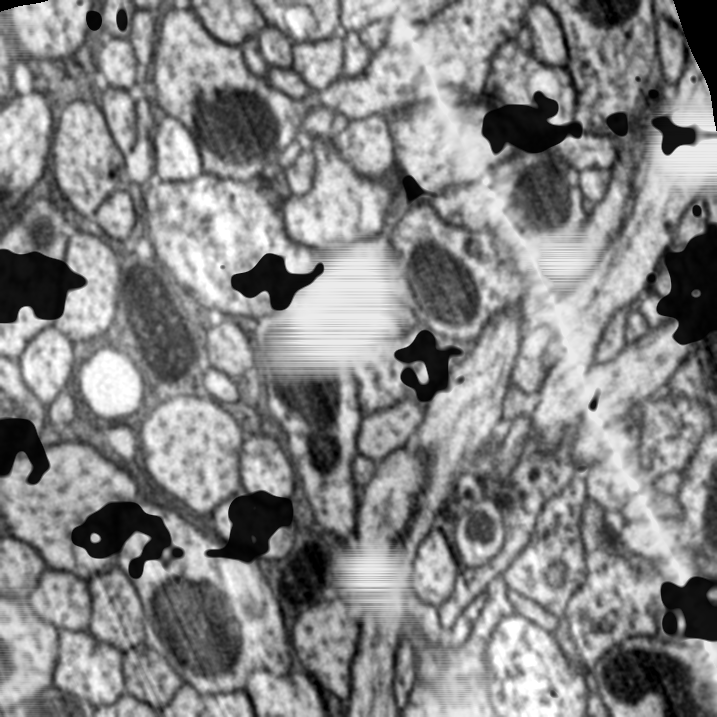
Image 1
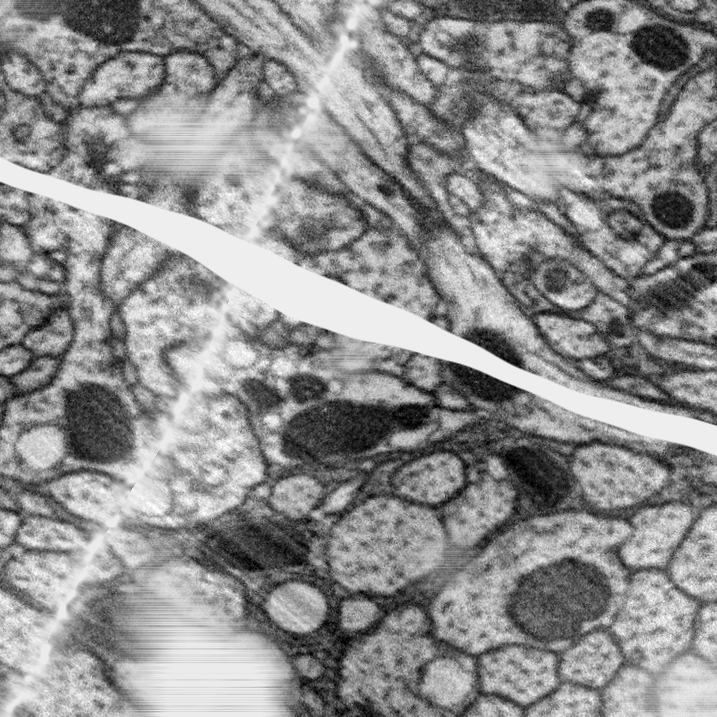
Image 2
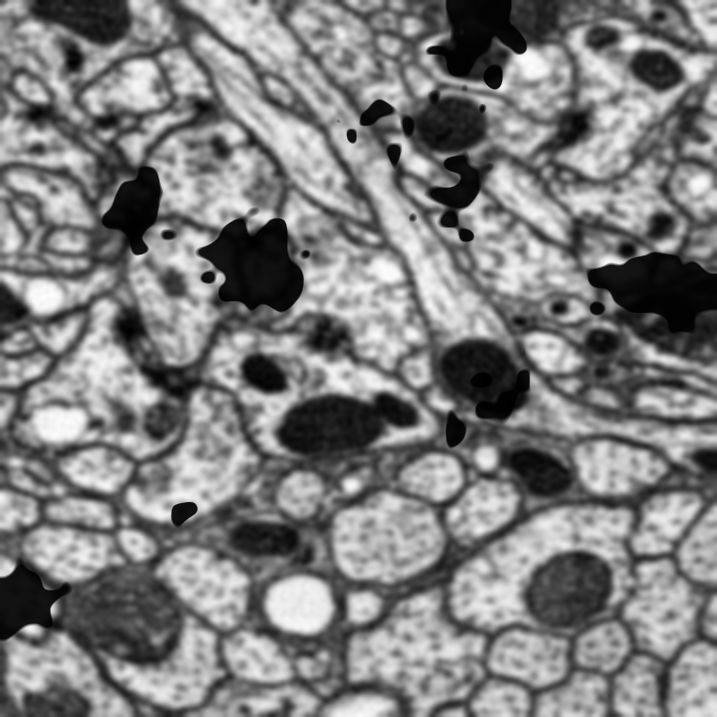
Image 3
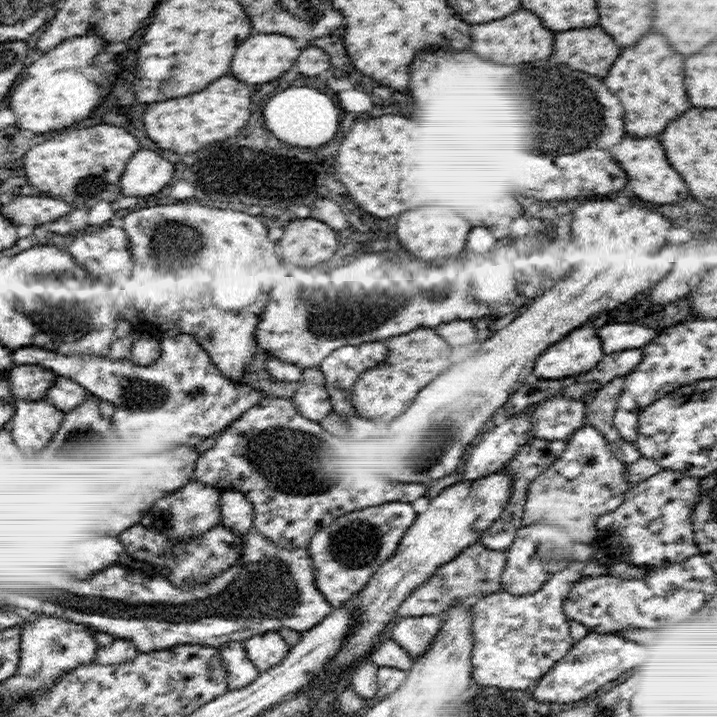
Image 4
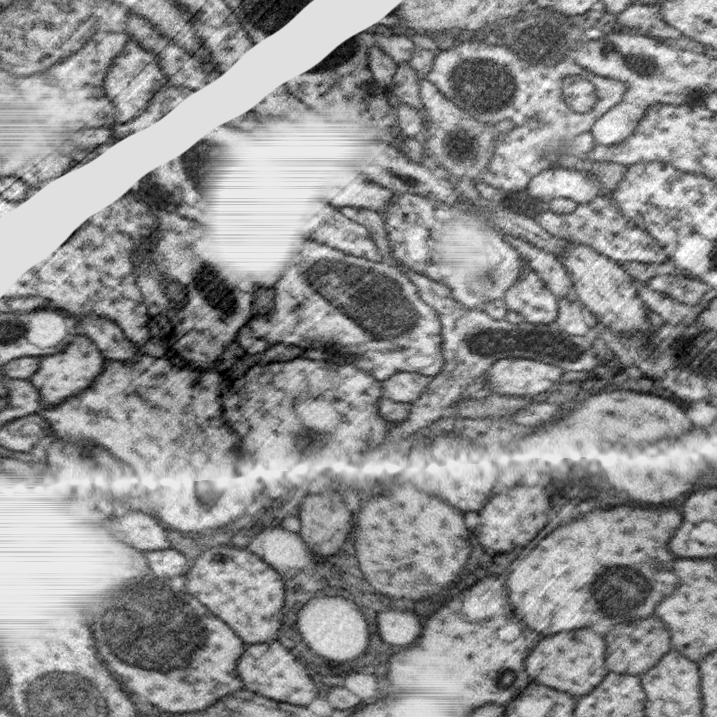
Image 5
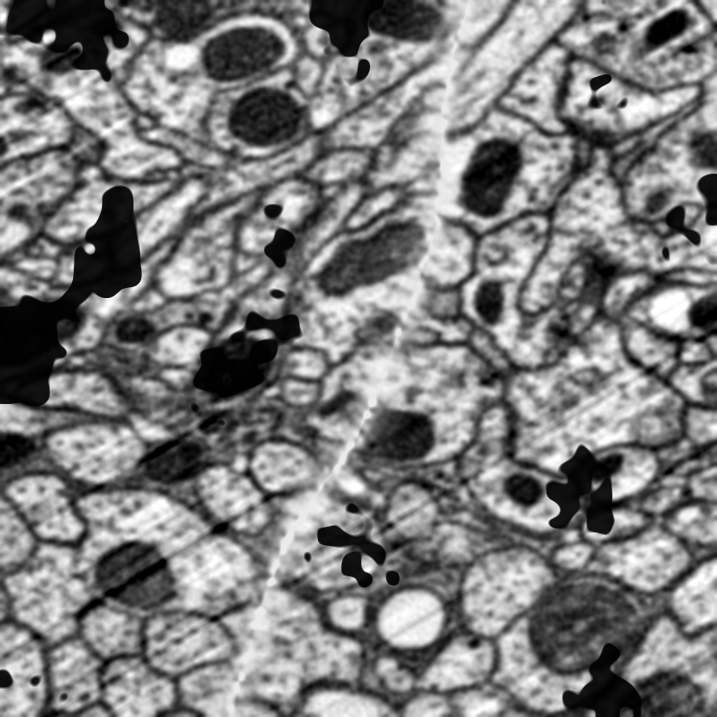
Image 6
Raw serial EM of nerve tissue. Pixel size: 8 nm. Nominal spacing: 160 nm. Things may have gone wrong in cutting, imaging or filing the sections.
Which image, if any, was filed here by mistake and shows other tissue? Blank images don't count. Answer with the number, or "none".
none

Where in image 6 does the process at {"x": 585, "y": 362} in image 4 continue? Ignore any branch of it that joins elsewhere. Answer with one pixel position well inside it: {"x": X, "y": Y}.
{"x": 186, "y": 345}

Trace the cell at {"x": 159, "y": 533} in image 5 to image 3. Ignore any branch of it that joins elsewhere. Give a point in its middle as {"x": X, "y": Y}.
{"x": 80, "y": 511}

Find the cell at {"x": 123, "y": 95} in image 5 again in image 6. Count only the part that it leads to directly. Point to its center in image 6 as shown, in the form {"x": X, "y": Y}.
{"x": 534, "y": 95}

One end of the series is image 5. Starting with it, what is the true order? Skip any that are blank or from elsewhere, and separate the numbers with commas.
5, 6, 3, 2, 1, 4

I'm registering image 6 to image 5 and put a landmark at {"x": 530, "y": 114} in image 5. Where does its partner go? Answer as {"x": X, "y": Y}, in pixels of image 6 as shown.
{"x": 188, "y": 91}

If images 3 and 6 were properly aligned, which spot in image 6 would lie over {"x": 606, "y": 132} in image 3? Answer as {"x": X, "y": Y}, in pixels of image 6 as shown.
{"x": 113, "y": 124}

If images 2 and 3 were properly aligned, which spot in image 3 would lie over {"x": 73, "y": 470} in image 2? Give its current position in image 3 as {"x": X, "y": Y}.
{"x": 83, "y": 447}

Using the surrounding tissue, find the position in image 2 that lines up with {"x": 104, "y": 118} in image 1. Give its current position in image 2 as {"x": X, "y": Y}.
{"x": 30, "y": 548}

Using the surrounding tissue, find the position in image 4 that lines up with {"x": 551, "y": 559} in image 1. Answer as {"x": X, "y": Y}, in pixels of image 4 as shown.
{"x": 588, "y": 475}

